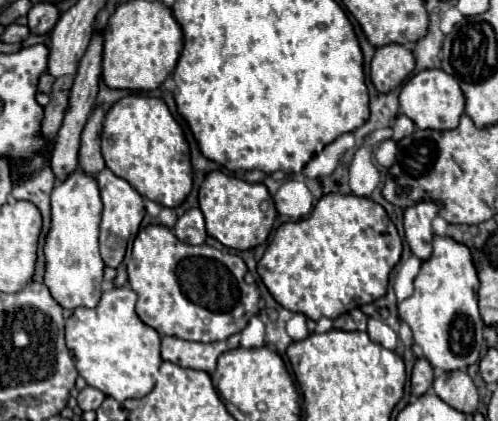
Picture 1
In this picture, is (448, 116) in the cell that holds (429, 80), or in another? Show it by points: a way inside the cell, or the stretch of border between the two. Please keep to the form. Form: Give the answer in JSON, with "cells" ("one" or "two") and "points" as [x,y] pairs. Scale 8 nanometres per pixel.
{"cells":"one","points":[[434,100]]}

